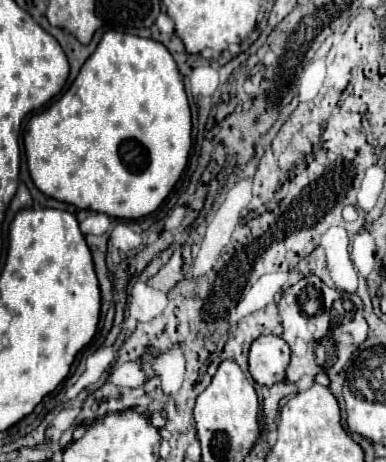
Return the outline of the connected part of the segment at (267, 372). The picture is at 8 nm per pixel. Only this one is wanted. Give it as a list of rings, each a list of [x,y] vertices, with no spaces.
[[[264,335],[250,347],[250,375],[258,385],[270,387],[286,379],[286,365],[290,365],[290,347],[282,337]]]

